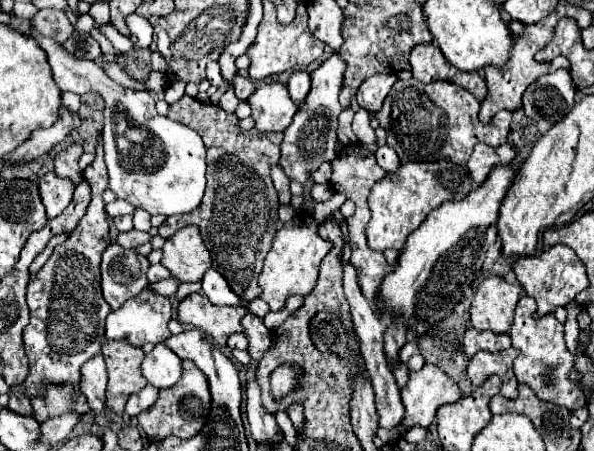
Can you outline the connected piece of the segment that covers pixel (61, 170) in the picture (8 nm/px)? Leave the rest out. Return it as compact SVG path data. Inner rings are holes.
M71 143L69 147L61 149L57 153L57 157L55 157L55 175L57 177L65 177L71 183L79 185L83 181L81 169L77 165L81 153L83 153L83 143Z

